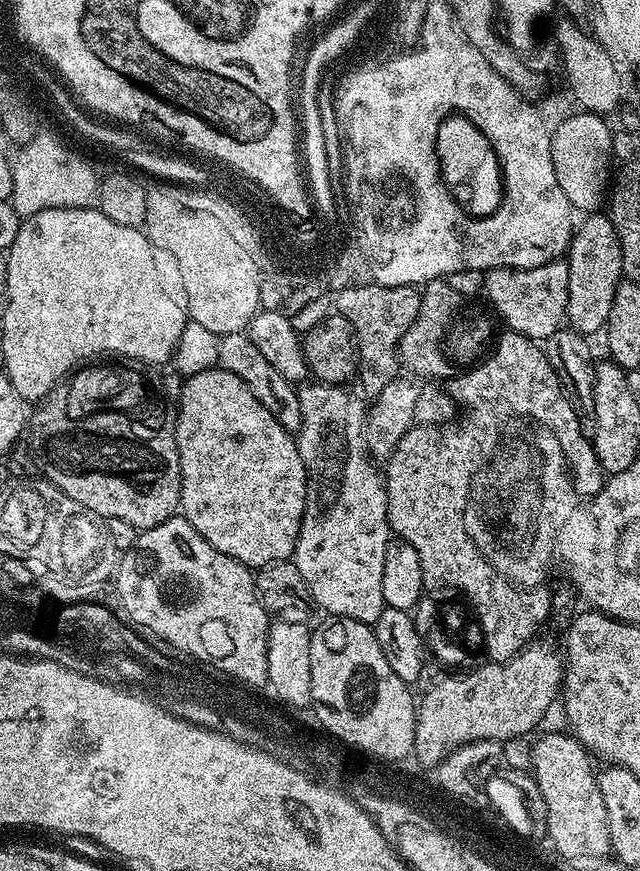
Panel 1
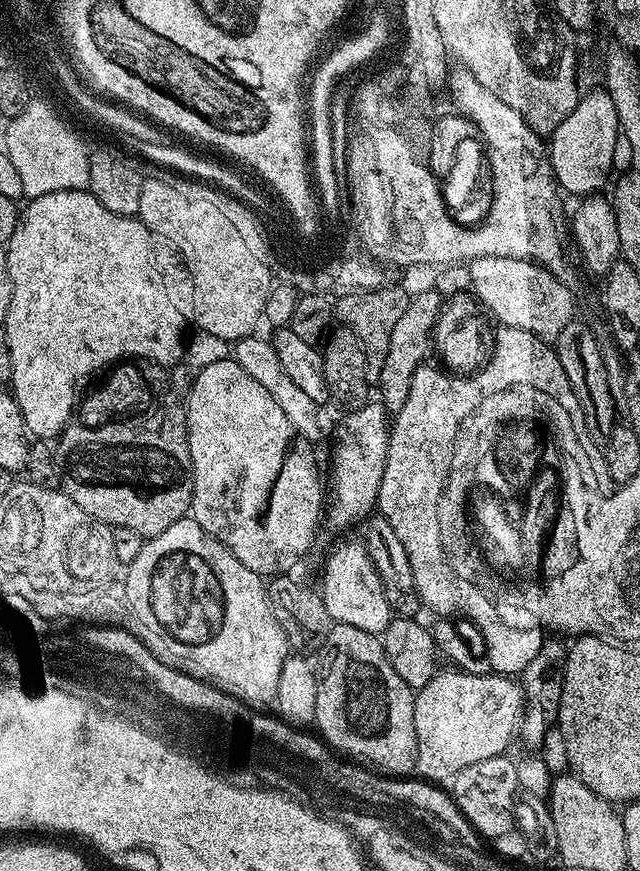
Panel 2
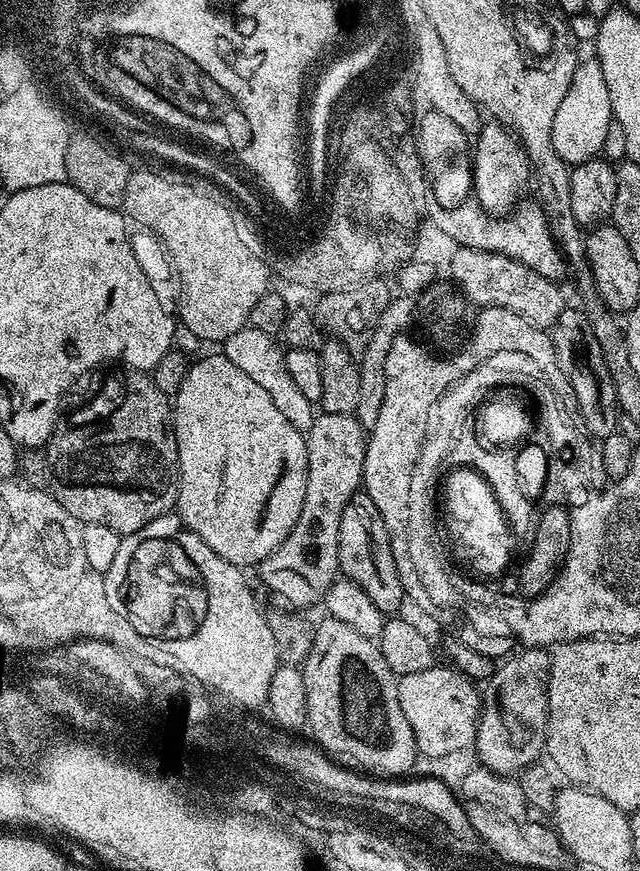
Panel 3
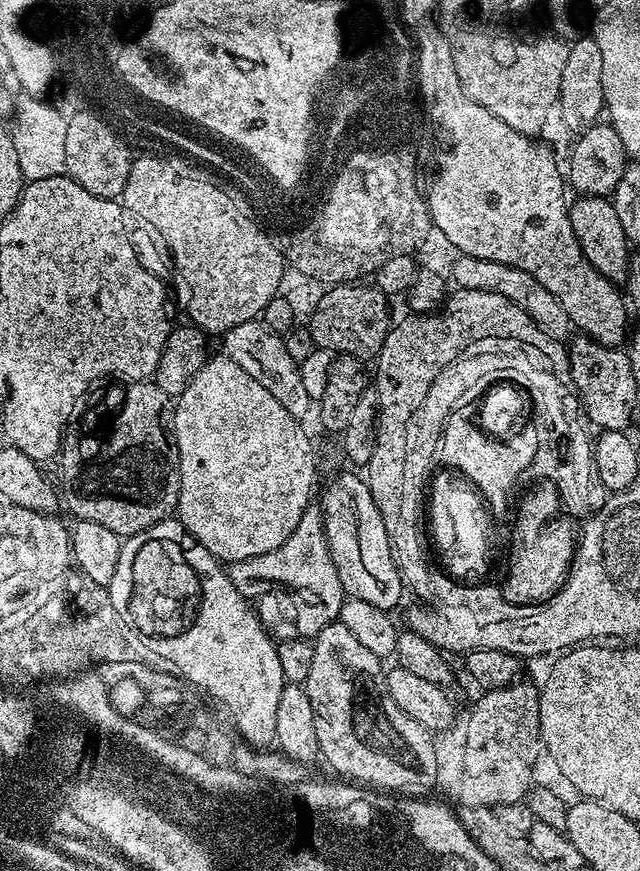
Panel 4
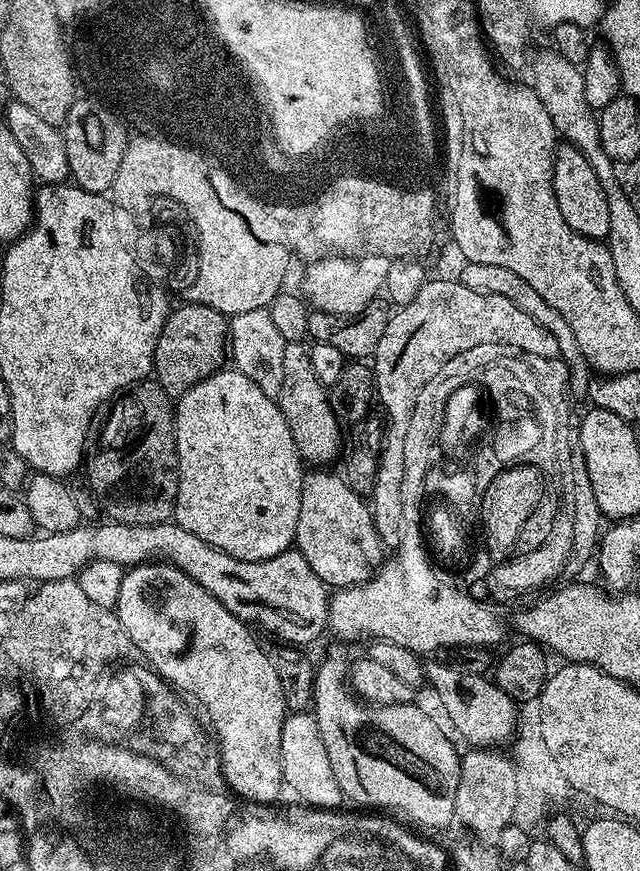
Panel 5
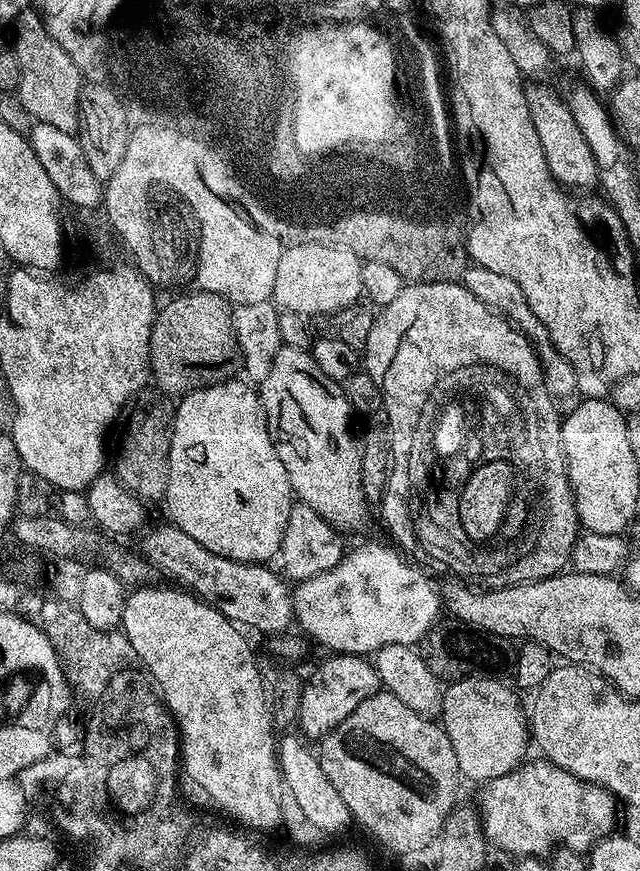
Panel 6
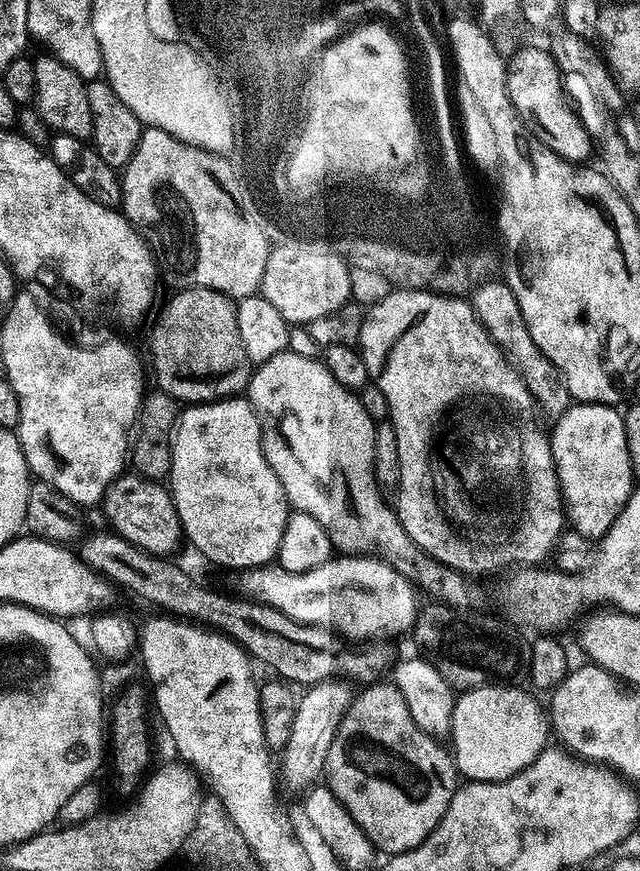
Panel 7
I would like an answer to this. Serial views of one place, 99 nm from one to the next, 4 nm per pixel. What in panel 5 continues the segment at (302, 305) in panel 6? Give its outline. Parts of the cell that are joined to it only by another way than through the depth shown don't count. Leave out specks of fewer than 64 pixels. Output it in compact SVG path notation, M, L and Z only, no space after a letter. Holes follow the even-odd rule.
M361 254L357 259L326 257L311 261L303 269L304 292L302 296L315 311L351 318L359 316L373 303L376 295L385 291L389 262L377 254Z

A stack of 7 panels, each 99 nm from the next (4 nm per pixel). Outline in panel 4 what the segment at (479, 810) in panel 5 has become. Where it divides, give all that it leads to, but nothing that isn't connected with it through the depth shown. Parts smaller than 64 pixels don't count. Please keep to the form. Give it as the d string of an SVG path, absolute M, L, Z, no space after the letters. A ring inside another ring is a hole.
M518 680L500 689L487 690L473 706L463 731L465 740L463 774L458 796L470 810L489 803L509 806L525 799L542 752L540 739L539 687Z

